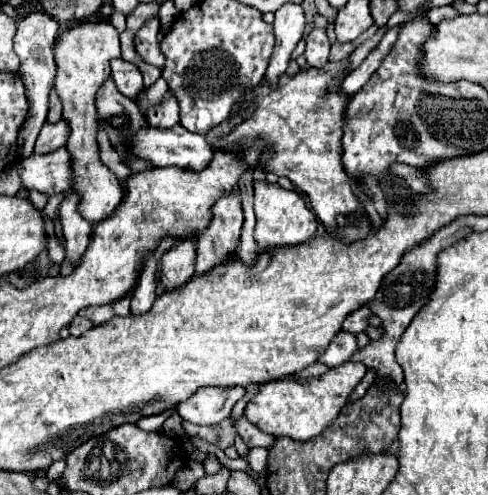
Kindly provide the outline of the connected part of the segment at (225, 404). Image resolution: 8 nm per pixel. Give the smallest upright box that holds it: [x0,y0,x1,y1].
[178,388,244,424]

